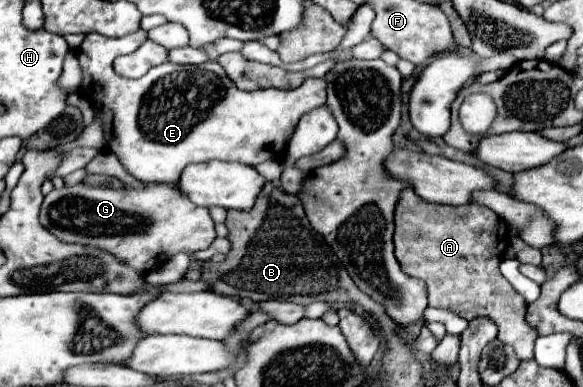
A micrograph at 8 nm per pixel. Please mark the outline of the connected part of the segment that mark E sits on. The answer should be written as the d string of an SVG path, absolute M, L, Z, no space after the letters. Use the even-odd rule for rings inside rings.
M144 30L132 32L132 34L122 36L122 38L108 38L108 36L102 36L102 34L88 34L88 36L84 38L80 50L78 50L78 60L80 60L82 72L84 72L84 84L82 84L82 90L84 90L86 96L90 96L90 98L96 102L94 108L96 108L96 114L102 118L102 122L108 124L108 128L112 128L112 138L108 140L108 150L112 150L112 152L120 158L120 162L126 166L126 170L128 170L134 178L138 178L140 182L144 182L144 184L156 184L156 182L170 182L170 184L176 184L176 182L180 180L182 170L184 170L188 164L194 164L194 162L228 160L228 162L242 162L242 164L254 164L254 166L256 166L256 164L262 164L262 162L266 162L266 160L276 160L276 156L278 156L276 150L280 150L280 152L286 150L286 144L288 144L292 132L296 130L298 120L300 120L306 112L310 112L310 110L314 110L314 108L326 104L326 92L324 92L324 90L326 90L326 82L324 82L322 78L308 78L308 80L304 80L302 86L298 86L298 88L294 88L294 90L286 90L286 92L276 90L276 88L244 92L244 90L238 90L236 84L234 84L232 80L228 80L224 68L222 68L218 62L206 62L206 66L160 64L160 66L156 66L154 70L148 70L142 78L136 78L136 80L118 76L118 74L114 72L114 68L112 68L114 58L116 58L116 56L122 56L122 54L126 54L126 52L134 52L144 40L146 40L146 32L144 32Z

